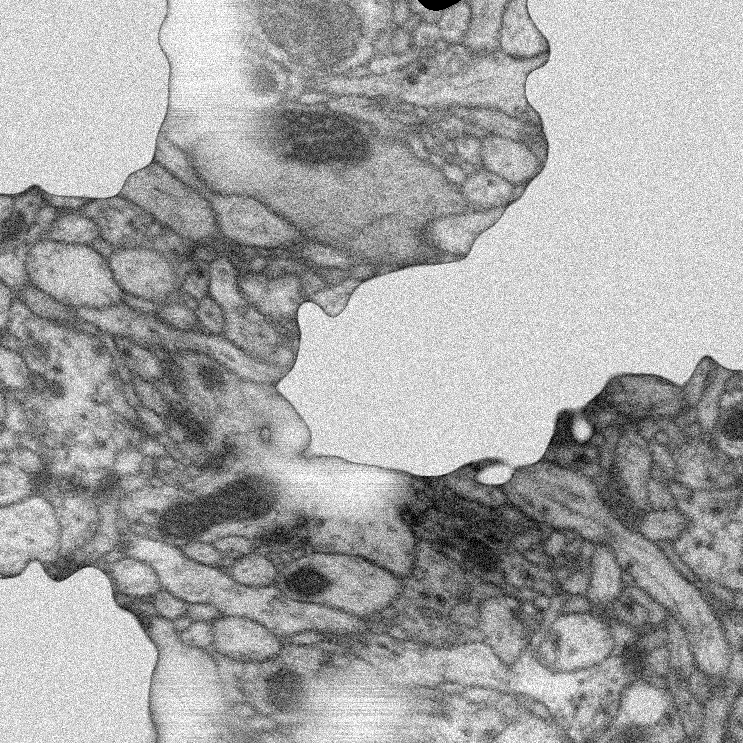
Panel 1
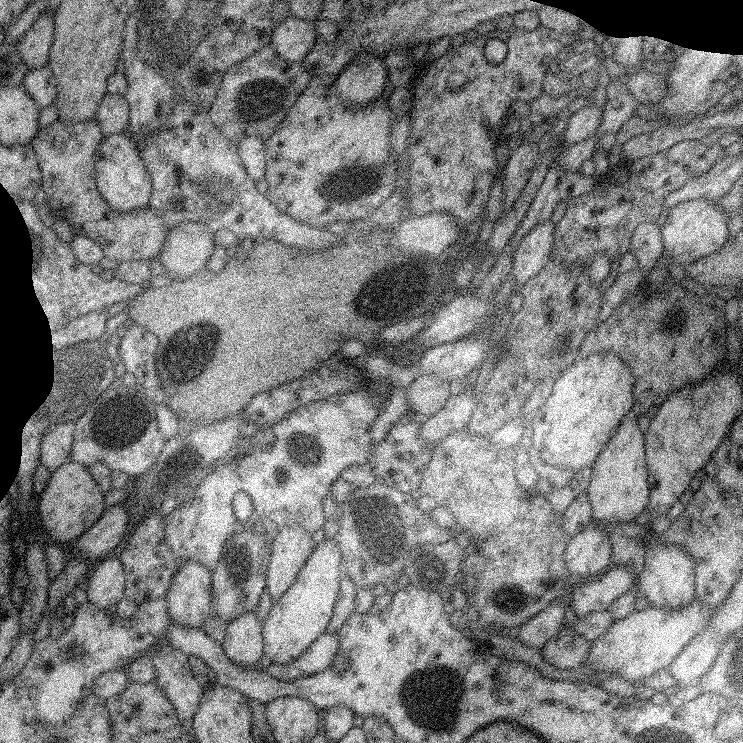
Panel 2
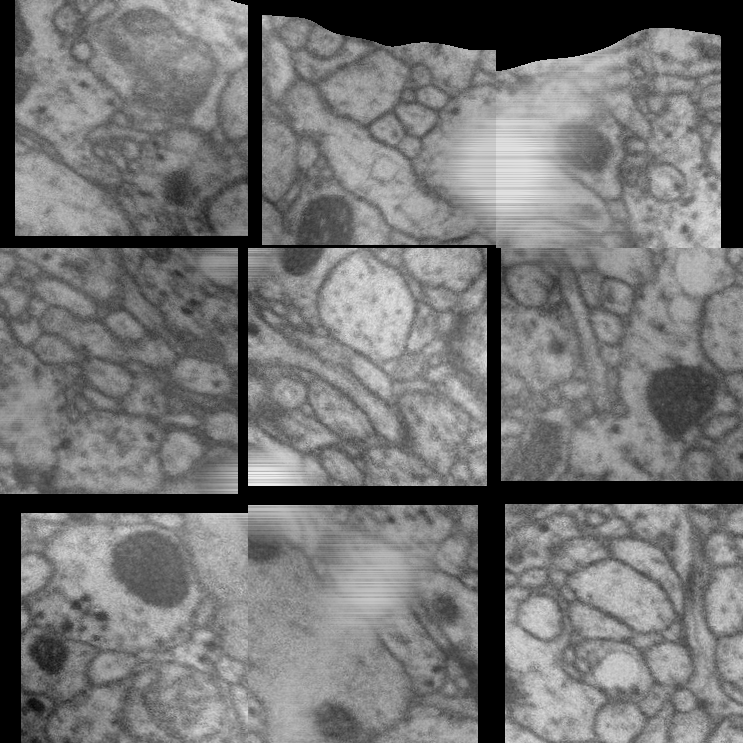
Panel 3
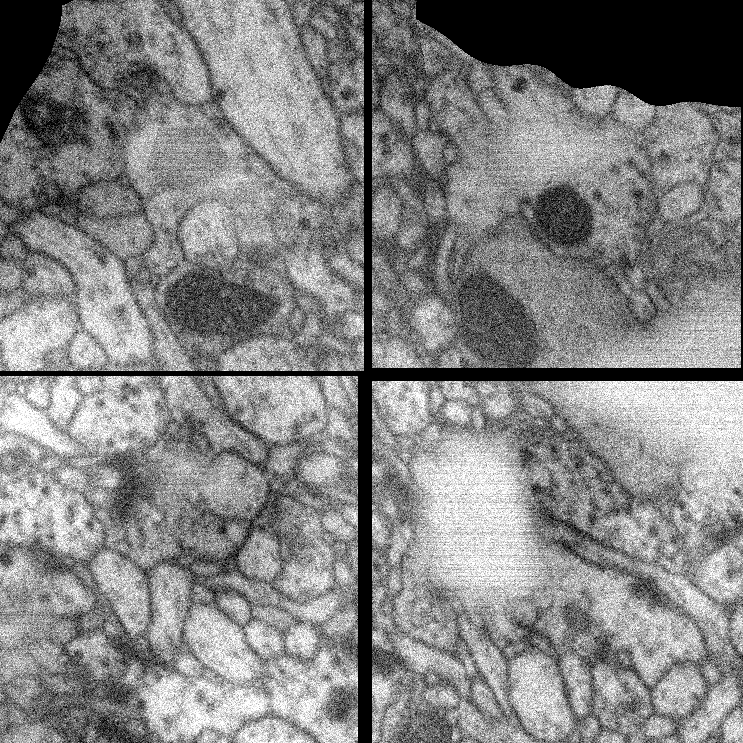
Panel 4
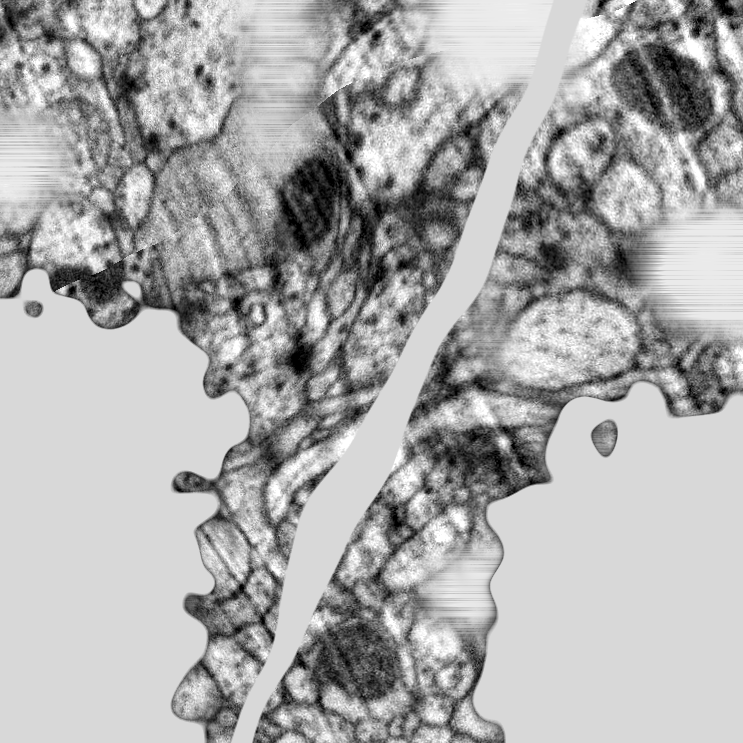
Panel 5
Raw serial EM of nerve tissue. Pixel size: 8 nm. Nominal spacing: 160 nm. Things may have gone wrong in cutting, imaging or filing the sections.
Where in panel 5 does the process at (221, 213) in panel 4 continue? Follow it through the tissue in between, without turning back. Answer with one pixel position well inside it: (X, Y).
(630, 197)

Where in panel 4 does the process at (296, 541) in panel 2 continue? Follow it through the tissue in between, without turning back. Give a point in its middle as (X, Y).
(576, 671)

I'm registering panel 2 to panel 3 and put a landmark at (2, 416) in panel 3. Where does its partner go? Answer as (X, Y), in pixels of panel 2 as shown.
(502, 31)

